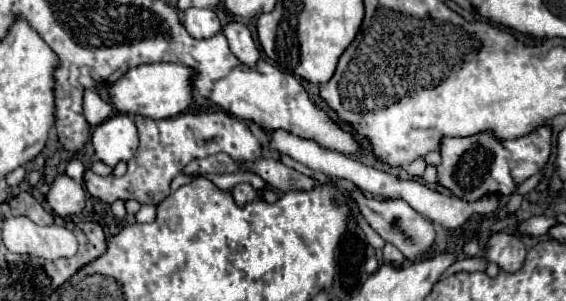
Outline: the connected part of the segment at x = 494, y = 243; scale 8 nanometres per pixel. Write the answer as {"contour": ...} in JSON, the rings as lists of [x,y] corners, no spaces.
{"contour":[[[495,233],[495,235],[491,235],[491,239],[485,247],[485,259],[489,263],[493,261],[495,265],[499,265],[499,269],[503,269],[507,273],[519,271],[525,261],[525,255],[527,255],[527,247],[517,235]]]}

